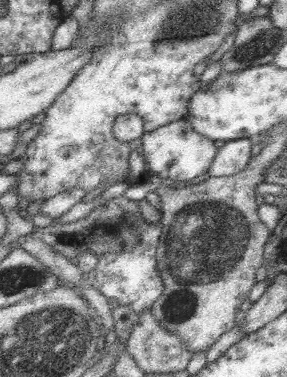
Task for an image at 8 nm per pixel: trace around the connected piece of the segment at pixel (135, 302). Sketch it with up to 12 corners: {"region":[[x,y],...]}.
{"region":[[162,222],[142,223],[132,251],[104,255],[86,276],[138,316],[165,294]]}

